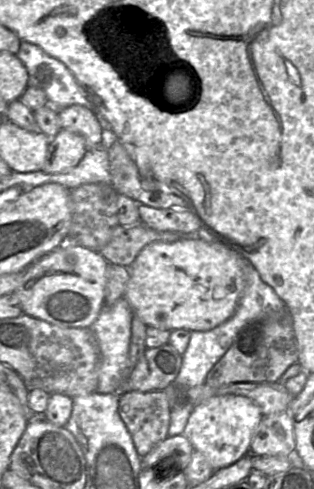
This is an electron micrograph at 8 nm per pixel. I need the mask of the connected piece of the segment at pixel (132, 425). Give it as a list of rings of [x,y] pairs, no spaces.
[[[164,390],[125,392],[120,395],[118,412],[140,457],[168,437],[171,410]]]

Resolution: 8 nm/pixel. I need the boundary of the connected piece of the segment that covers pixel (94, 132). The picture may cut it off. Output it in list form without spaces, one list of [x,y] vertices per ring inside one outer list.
[[[71,105],[58,110],[61,129],[81,135],[88,149],[102,146],[103,128],[95,114],[82,105]]]

